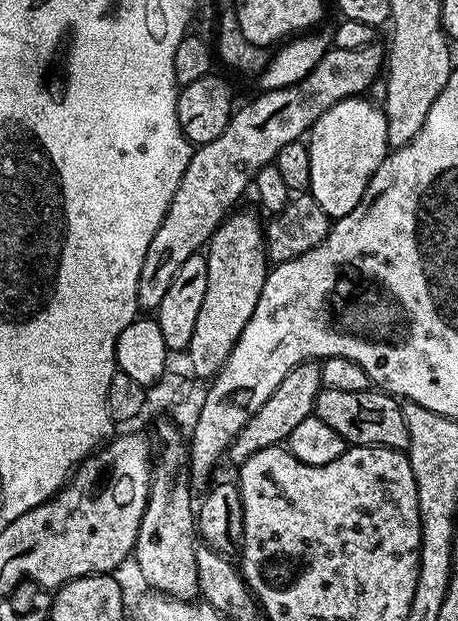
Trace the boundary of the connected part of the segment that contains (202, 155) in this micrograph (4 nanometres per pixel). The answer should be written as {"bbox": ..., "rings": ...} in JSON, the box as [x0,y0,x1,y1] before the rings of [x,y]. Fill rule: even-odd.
{"bbox":[136,42,386,310],"rings":[[[373,42],[354,50],[332,46],[317,62],[317,65],[298,83],[282,86],[280,89],[261,91],[249,104],[244,104],[241,108],[239,105],[229,118],[226,130],[222,130],[222,134],[218,134],[218,138],[199,145],[193,151],[190,162],[186,166],[186,174],[182,174],[182,182],[178,182],[178,190],[174,190],[174,198],[170,202],[154,238],[150,238],[150,250],[146,250],[146,258],[142,262],[142,270],[138,274],[136,302],[141,309],[155,310],[158,307],[162,302],[162,297],[166,295],[170,281],[174,279],[174,274],[178,274],[178,266],[182,266],[182,262],[186,262],[186,258],[197,255],[207,245],[208,241],[212,239],[212,235],[216,233],[217,226],[239,205],[236,203],[239,202],[240,195],[247,188],[249,191],[258,170],[262,170],[262,166],[273,163],[278,150],[282,150],[282,146],[301,139],[311,129],[312,124],[322,114],[326,114],[326,110],[330,110],[330,106],[334,106],[339,100],[360,96],[373,87],[386,64],[385,49],[379,48],[378,44]]]}

